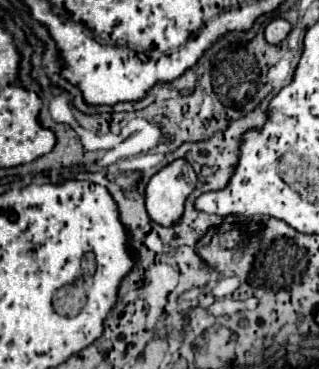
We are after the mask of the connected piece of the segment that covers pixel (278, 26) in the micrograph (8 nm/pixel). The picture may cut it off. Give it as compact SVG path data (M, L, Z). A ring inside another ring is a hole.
M276 18L276 20L272 20L272 22L266 26L264 34L266 34L266 40L268 40L270 44L280 44L282 40L286 40L286 36L290 34L290 30L292 30L290 22L286 22L286 20L282 20L282 18Z

